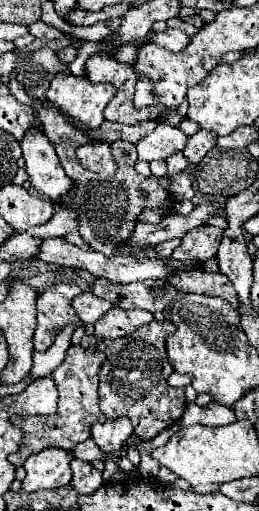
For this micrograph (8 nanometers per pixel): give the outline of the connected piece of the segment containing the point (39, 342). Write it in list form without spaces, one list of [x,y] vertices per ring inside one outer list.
[[[55,283],[51,287],[47,287],[39,299],[37,299],[37,331],[33,335],[33,343],[35,349],[39,353],[45,353],[57,333],[69,325],[81,325],[81,319],[75,315],[73,307],[71,307],[71,299],[75,299],[75,295],[79,295],[83,289],[75,283]]]

